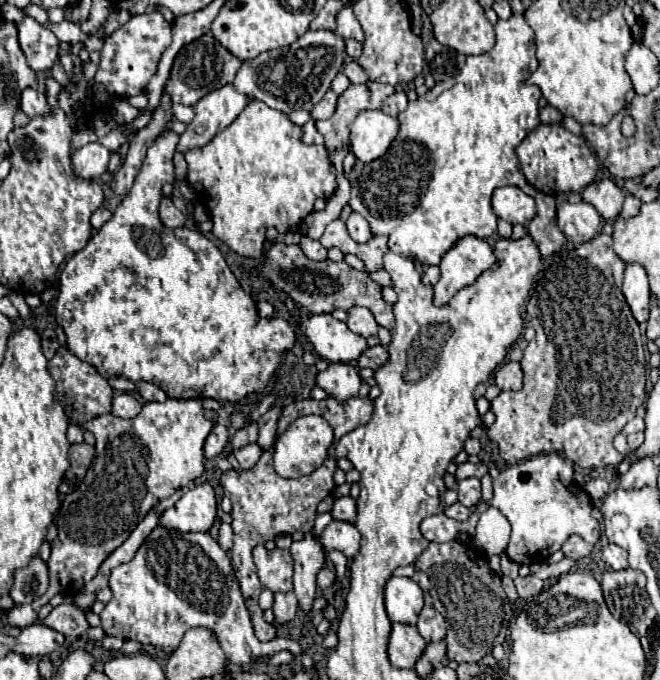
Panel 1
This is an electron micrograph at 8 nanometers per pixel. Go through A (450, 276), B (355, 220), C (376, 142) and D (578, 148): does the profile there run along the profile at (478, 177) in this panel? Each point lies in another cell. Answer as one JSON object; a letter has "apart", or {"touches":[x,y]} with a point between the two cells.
{"A":{"touches":[458,240]},"B":{"touches":[365,220]},"C":{"touches":[390,144]},"D":{"touches":[516,154]}}

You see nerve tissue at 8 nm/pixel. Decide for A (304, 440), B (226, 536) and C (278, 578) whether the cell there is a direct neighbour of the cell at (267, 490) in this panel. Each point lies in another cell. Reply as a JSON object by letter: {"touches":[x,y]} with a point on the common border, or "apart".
{"A":{"touches":[295,477]},"B":{"touches":[233,537]},"C":{"touches":[255,565]}}

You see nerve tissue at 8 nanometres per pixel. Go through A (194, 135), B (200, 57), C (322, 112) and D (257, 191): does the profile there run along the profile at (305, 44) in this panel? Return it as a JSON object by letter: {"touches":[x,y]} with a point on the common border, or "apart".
{"A":{"touches":[240,92]},"B":{"touches":[236,72]},"C":{"touches":[321,99]},"D":{"touches":[269,105]}}

